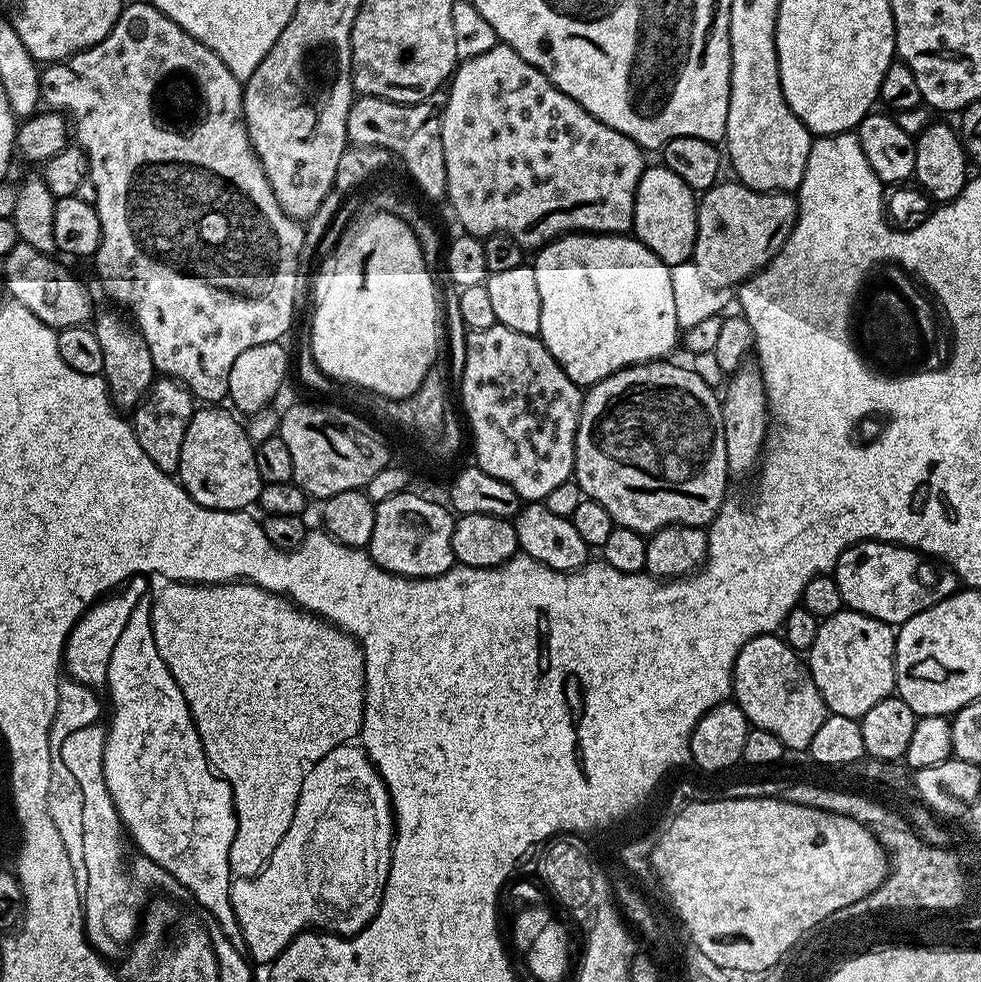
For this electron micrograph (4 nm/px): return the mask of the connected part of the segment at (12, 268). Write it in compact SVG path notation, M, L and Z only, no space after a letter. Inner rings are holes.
M16 243L3 257L4 276L8 279L8 292L15 303L26 306L42 322L54 329L87 325L93 319L92 296L84 284L68 268L63 268L51 255L34 250L34 246Z

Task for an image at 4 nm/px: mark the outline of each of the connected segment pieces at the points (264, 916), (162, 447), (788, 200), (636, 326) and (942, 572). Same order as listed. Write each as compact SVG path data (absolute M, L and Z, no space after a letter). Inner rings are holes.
M349 742L339 744L334 750L330 750L330 754L326 754L316 764L311 765L305 771L304 781L300 787L301 802L292 810L292 825L290 830L286 830L285 836L279 843L279 853L275 857L275 863L268 868L268 872L264 873L256 881L241 881L233 888L233 902L236 904L236 914L240 916L240 922L244 926L243 937L248 937L248 942L252 946L252 951L261 959L267 959L272 956L277 949L281 948L281 944L288 940L288 937L295 938L301 935L309 926L316 926L319 920L324 920L328 916L327 931L343 938L353 936L356 932L360 932L363 928L376 917L376 911L380 905L380 899L384 893L384 881L390 870L390 862L392 861L392 841L394 839L394 817L392 814L392 799L388 793L388 787L384 785L384 780L380 777L380 772L372 765L372 759L364 753L363 747L357 746L355 743ZM324 795L324 804L307 804L307 800L312 800L315 796Z
M157 378L152 381L147 396L131 413L130 423L138 446L146 450L146 458L150 458L150 462L154 462L158 470L172 474L179 469L182 438L186 438L186 426L190 422L193 411L194 397L183 384L171 378Z
M717 182L699 197L696 206L696 241L691 259L707 284L725 290L731 289L731 284L739 286L751 280L774 259L778 250L782 250L786 238L790 238L796 225L798 207L797 197L793 193L759 192L739 182L731 183Z
M565 234L555 240L550 241L549 244L545 244L543 248L539 249L535 253L536 260L532 264L534 270L534 278L538 278L538 295L542 297L542 326L540 327L539 339L544 341L544 345L550 350L552 357L560 363L560 369L567 374L574 383L581 386L591 386L598 383L602 378L606 378L610 374L614 374L618 370L628 368L632 364L644 364L648 360L663 360L671 357L671 352L675 350L676 344L678 348L678 341L682 336L682 329L678 326L678 317L674 315L674 290L670 286L670 267L669 265L663 264L661 260L654 255L653 252L648 249L645 244L640 243L639 240L633 238L628 234Z
M863 540L851 544L838 558L834 575L845 609L861 612L893 626L905 624L914 618L914 614L922 614L922 610L953 596L958 590L956 573L947 564L914 548L887 544L884 540Z

